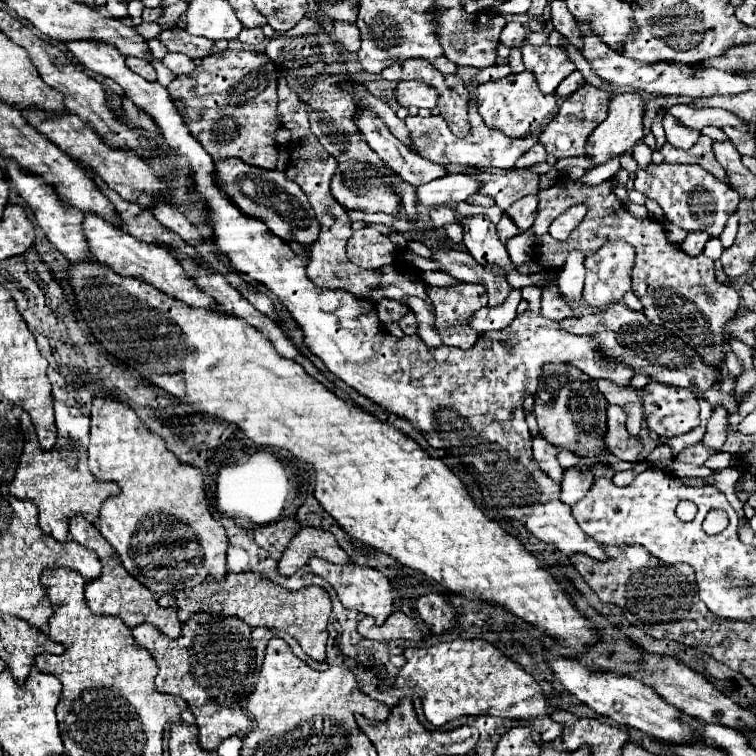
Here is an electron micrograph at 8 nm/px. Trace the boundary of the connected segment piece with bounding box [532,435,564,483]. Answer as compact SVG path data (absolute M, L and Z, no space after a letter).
M536 435L532 443L534 443L534 459L538 461L540 469L548 477L552 477L556 483L560 483L562 473L564 473L564 469L558 465L558 451L560 449L556 449L554 445L548 445L548 441L544 441L544 437L540 437L540 435Z

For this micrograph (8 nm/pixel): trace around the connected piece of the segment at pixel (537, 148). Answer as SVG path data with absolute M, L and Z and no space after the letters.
M536 143L528 153L524 153L516 161L516 167L530 167L530 165L536 165L536 163L542 163L542 161L546 161L546 151L544 151L542 143Z

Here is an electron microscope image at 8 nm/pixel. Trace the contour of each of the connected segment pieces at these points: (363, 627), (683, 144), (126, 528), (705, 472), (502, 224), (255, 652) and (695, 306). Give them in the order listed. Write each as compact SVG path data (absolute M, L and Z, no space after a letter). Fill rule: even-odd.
M402 611L392 613L384 625L376 625L372 617L362 617L358 623L358 633L366 639L372 641L420 641L422 639L422 629L414 619L404 615Z
M666 113L664 117L664 131L666 131L666 141L674 147L680 147L680 149L690 149L698 137L700 137L700 131L694 131L694 129L688 129L688 127L682 127L678 123L676 117L672 117L670 113Z
M94 395L90 419L92 419L92 423L90 423L90 445L88 445L88 465L90 465L90 471L98 479L116 481L120 485L120 489L122 489L120 495L108 497L108 501L104 501L104 505L100 509L100 517L98 517L98 529L102 531L104 539L120 553L120 559L122 559L126 571L132 577L136 577L142 585L146 585L152 593L166 593L166 591L176 591L176 589L192 589L192 587L200 585L208 575L212 575L214 579L222 579L226 575L226 547L228 547L228 537L226 537L226 529L222 527L222 523L218 523L210 515L210 509L208 509L208 503L206 503L206 493L204 493L202 471L198 467L180 463L180 459L176 459L172 451L168 451L168 447L164 445L164 439L158 437L156 433L152 433L148 427L142 425L140 417L132 411L132 407L128 407L128 403L122 403L118 399L108 397L108 395Z
M672 463L672 467L670 467L670 471L674 473L674 475L678 475L678 477L708 477L708 475L712 475L714 471L712 469L708 469L708 467L694 467L694 465L688 465L688 463Z
M504 215L504 217L496 224L496 231L502 243L506 243L508 239L512 239L512 237L518 235L516 225L514 225L514 222L507 215Z
M196 613L182 625L178 639L164 637L164 633L150 623L136 625L132 635L150 651L160 667L156 689L188 701L200 729L200 745L206 751L214 751L226 737L250 729L252 721L246 715L250 681L258 681L266 643L276 635L276 631L266 629L266 635L256 641L252 637L252 627L238 617Z
M620 171L616 179L608 179L598 187L588 187L580 181L562 179L550 189L542 189L538 193L538 217L532 225L536 231L536 261L542 263L546 269L560 269L564 265L566 255L572 249L580 249L584 255L598 251L606 241L624 239L636 247L636 265L632 271L632 289L638 299L644 303L644 313L656 325L664 325L670 333L678 335L686 345L696 347L696 353L708 361L708 365L724 367L724 325L736 311L740 309L740 295L732 285L718 285L714 283L714 261L706 255L690 257L678 245L666 241L662 223L646 217L636 219L632 217L622 203L612 193L614 181L626 183L628 171ZM572 205L588 205L588 215L584 221L574 229L568 241L556 241L550 237L548 227L550 223L570 209Z

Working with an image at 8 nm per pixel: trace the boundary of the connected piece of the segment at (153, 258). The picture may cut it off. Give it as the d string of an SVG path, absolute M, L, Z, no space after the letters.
M86 213L86 221L84 221L84 231L88 237L88 243L92 247L92 253L96 255L96 259L106 265L112 267L114 273L122 275L122 277L134 277L134 279L142 279L148 285L154 285L158 291L184 301L188 307L204 307L204 309L212 309L216 311L218 305L214 301L214 297L208 297L208 293L200 291L196 287L196 283L184 273L182 265L170 255L168 249L158 247L158 245L148 245L138 241L136 237L124 233L118 227L112 227L110 223L106 223L102 217L94 215L94 213Z

